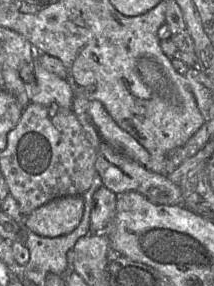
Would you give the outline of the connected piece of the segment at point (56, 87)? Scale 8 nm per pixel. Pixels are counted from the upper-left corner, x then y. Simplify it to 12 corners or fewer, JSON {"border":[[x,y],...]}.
{"border":[[34,60],[30,103],[71,108],[67,80]]}

